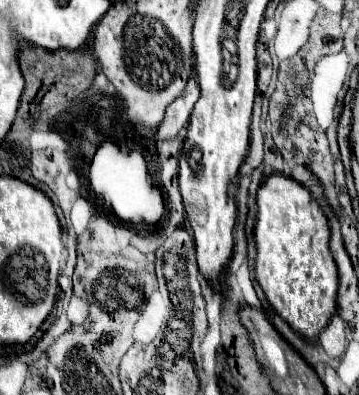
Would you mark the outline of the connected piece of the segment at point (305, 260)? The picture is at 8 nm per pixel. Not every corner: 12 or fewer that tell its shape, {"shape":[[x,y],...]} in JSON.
{"shape":[[284,174],[260,184],[256,280],[316,342],[336,312],[328,220]]}

